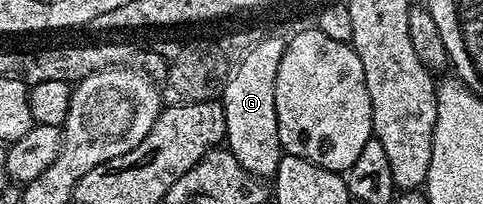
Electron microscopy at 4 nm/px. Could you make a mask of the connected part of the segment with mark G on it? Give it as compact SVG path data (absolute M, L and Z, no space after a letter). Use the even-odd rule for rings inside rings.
M266 35L237 63L233 77L225 83L224 93L219 100L225 111L225 140L229 153L239 162L239 166L243 166L243 170L258 178L276 177L283 155L279 142L279 122L275 114L275 74L279 74L279 62L286 43L284 35Z

